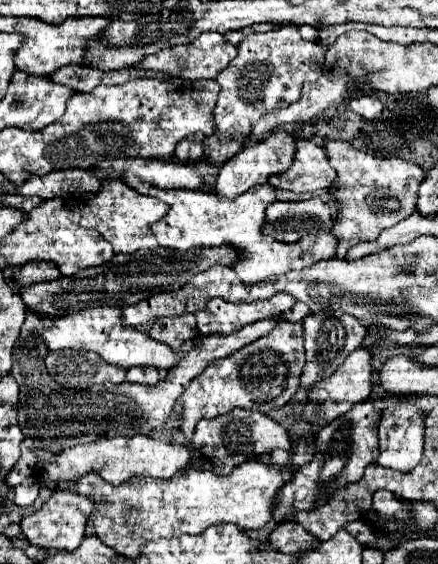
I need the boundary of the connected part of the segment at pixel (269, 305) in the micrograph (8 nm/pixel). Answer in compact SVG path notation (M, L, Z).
M275 294L269 300L251 302L251 304L233 304L221 298L213 298L207 302L205 310L195 312L197 330L201 334L233 334L245 324L277 316L289 308L293 308L295 300L289 294Z

